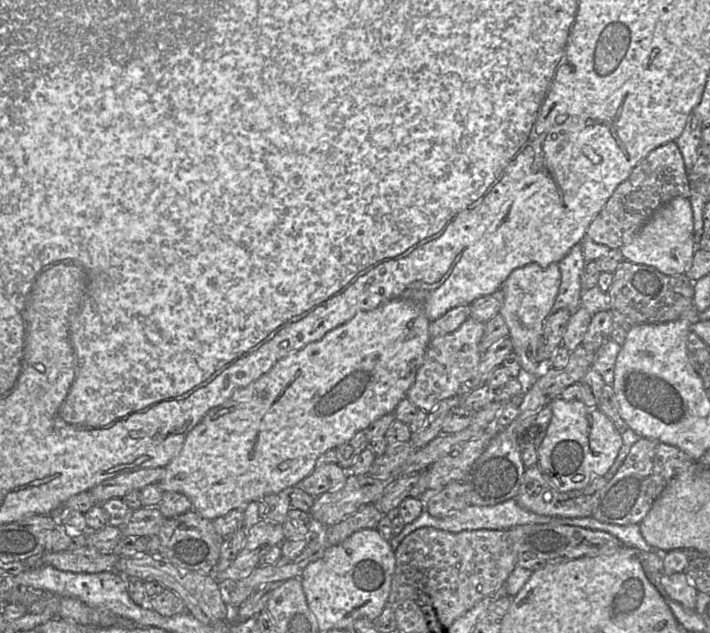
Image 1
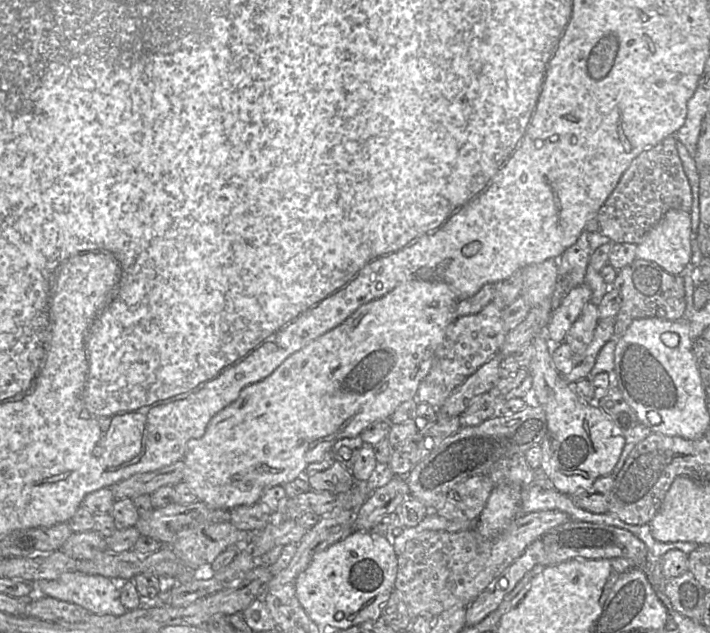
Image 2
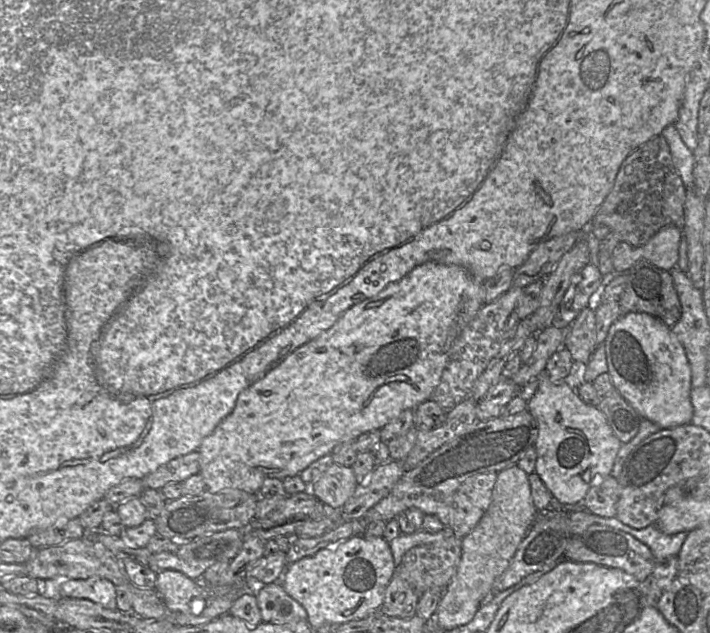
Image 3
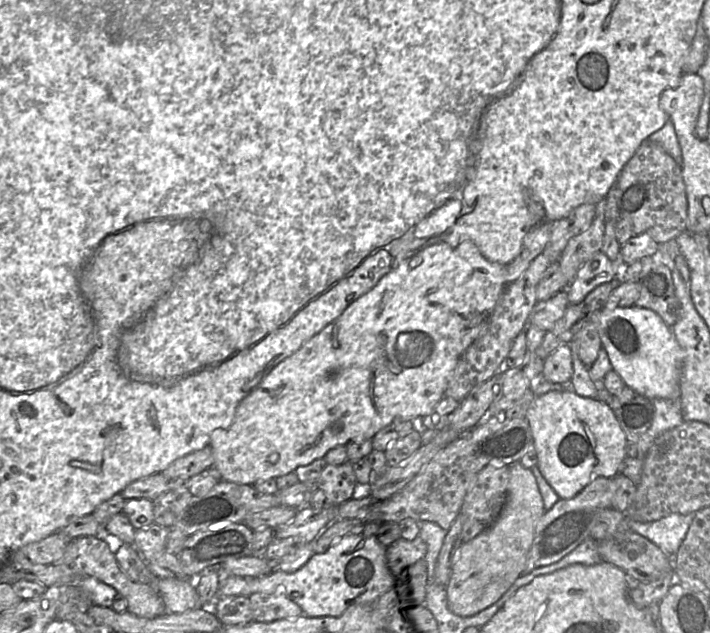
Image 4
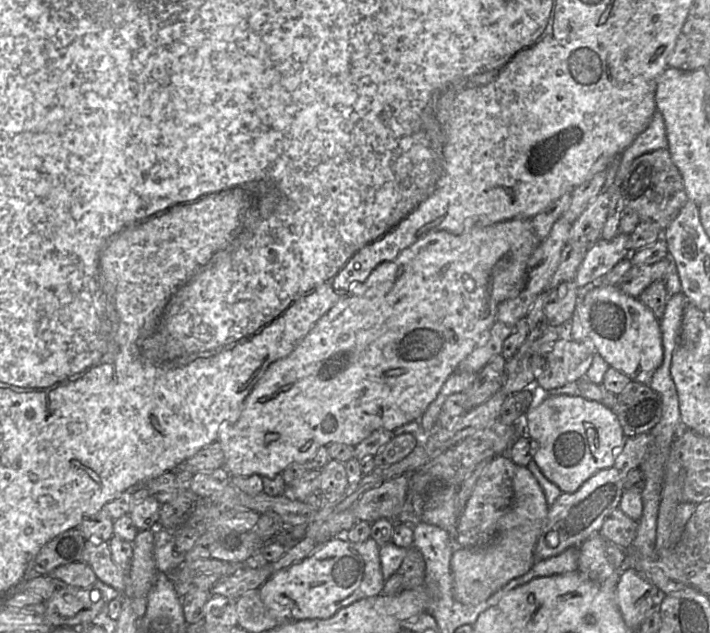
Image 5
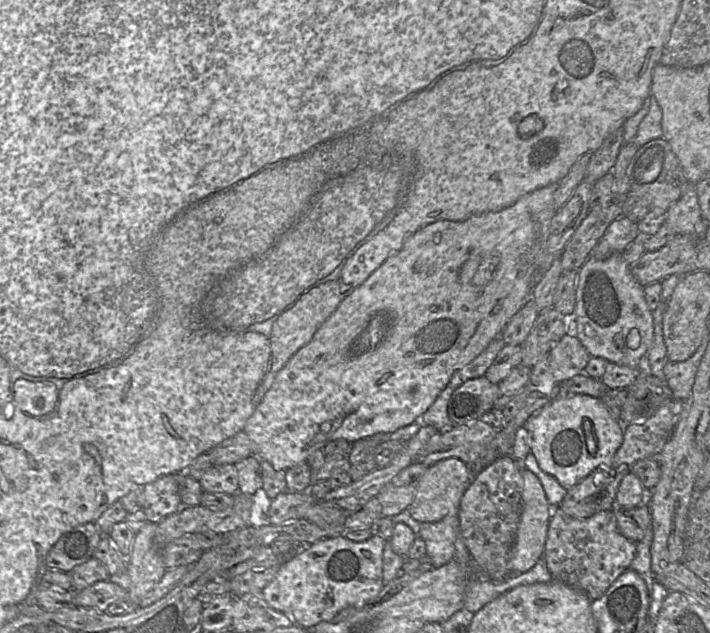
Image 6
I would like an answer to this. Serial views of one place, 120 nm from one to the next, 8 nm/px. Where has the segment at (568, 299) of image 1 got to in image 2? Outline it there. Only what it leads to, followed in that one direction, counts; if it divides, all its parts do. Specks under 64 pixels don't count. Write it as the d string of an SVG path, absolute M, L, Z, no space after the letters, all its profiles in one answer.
M583 230L577 241L558 258L558 275L566 279L571 289L585 282L586 269L592 254L588 241L589 232Z

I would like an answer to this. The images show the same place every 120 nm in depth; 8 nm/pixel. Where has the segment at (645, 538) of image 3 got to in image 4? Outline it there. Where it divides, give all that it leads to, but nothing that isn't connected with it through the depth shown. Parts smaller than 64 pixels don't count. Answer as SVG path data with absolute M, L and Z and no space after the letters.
M672 513L650 522L637 522L627 517L630 530L656 544L670 559L674 559L693 521L694 513Z

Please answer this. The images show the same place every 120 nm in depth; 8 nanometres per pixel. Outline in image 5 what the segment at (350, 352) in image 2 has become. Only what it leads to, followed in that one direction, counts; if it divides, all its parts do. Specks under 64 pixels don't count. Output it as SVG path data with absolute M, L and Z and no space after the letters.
M517 218L488 226L474 226L461 234L432 230L403 250L396 259L378 266L364 283L357 284L348 295L317 321L292 353L274 362L267 369L247 397L238 418L221 427L214 442L219 442L224 452L225 462L222 468L232 477L258 474L273 478L293 463L312 461L321 447L332 443L356 446L378 429L394 431L411 421L419 421L460 362L488 336L495 322L498 305L519 294L523 287L527 262L540 243L533 230L531 219Z

